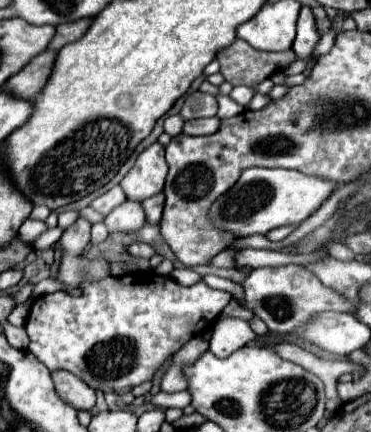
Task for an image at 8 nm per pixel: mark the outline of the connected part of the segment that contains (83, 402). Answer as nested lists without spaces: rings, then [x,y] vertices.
[[[57,369],[51,373],[57,395],[77,411],[91,411],[95,407],[95,391],[87,387],[73,373]]]

